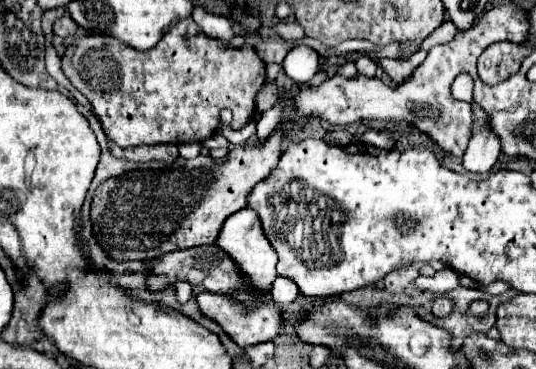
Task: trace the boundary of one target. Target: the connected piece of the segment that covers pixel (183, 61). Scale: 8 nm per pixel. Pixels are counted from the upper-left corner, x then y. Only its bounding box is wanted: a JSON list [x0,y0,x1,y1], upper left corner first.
[62,21,266,147]

